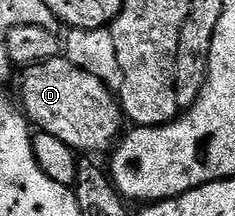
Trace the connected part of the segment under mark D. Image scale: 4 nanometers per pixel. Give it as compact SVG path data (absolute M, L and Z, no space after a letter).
M61 55L46 63L29 65L21 73L24 74L18 77L18 101L39 132L62 139L62 143L80 155L107 154L119 142L126 125L124 111L117 94L100 79L94 79L90 71L74 67L74 63Z

